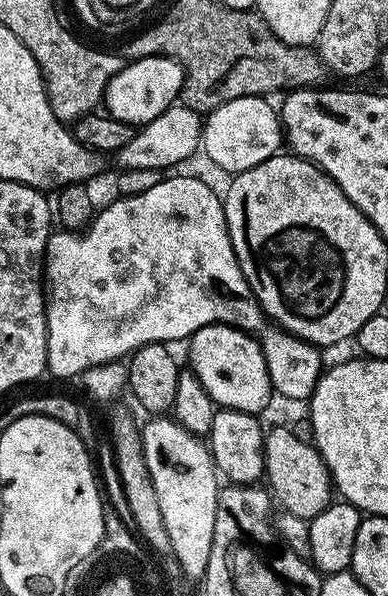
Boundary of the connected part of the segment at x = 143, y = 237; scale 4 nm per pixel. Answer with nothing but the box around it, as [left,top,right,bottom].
[44,176,322,400]

